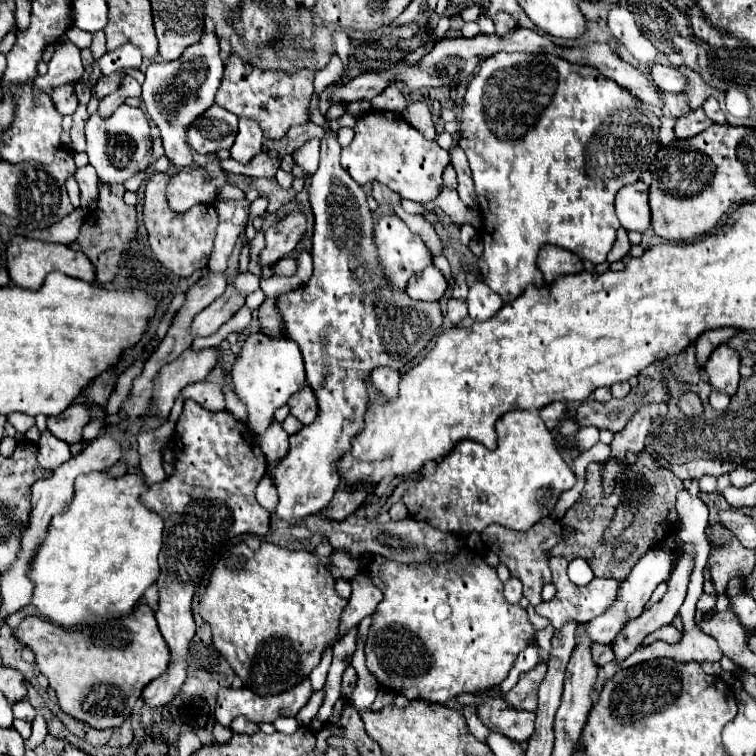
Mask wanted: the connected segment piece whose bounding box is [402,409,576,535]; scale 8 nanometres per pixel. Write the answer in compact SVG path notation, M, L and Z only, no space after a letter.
M508 411L502 415L496 423L496 433L498 433L498 447L494 451L486 449L484 445L476 441L460 441L450 455L446 455L440 463L434 475L420 479L416 485L412 485L404 493L404 503L410 511L410 517L418 521L426 521L432 527L448 533L472 533L478 531L482 533L488 525L498 523L516 531L526 531L534 523L538 523L542 517L546 517L558 497L572 489L576 485L576 475L568 467L568 463L562 459L552 431L546 427L546 423L540 419L538 413L534 411Z

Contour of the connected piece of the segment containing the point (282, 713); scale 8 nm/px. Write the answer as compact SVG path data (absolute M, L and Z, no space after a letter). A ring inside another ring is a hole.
M304 679L304 683L298 683L296 687L292 687L292 691L286 691L280 695L270 695L270 697L260 697L248 687L242 687L238 691L236 689L224 689L218 695L218 707L216 707L214 717L224 727L230 727L230 723L238 715L244 715L254 723L274 723L278 717L296 717L296 713L306 705L310 695L312 695L312 685L308 679Z

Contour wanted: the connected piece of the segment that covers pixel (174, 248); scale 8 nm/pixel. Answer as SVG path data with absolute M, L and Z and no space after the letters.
M154 173L146 185L144 193L144 225L148 229L148 241L156 255L156 259L170 269L178 277L190 277L196 271L206 271L208 259L214 247L216 227L218 227L218 213L214 205L196 205L184 213L176 213L170 209L166 199L166 187L170 175L168 173Z

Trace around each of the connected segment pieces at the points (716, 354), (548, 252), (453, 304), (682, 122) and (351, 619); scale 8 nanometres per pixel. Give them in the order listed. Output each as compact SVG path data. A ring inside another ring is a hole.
M728 345L716 347L704 367L712 391L720 391L732 397L740 381L738 367L740 367L740 355L732 347Z
M554 245L542 247L542 251L538 255L538 267L544 273L544 281L548 285L554 283L556 277L560 277L560 275L574 275L574 273L584 271L582 261L576 255L572 255L566 249L554 247Z
M450 299L448 305L446 305L446 317L456 325L460 319L464 319L468 315L468 307L466 307L466 301L456 301L456 299Z
M694 109L694 111L688 111L686 115L678 117L676 121L676 127L674 127L674 133L678 139L686 139L686 137L692 137L692 135L698 135L700 131L704 131L706 127L710 127L712 121L706 117L704 109Z
M358 573L352 579L352 595L340 619L340 635L344 635L350 627L358 625L366 615L374 613L378 603L382 601L382 591L372 583L366 573Z

